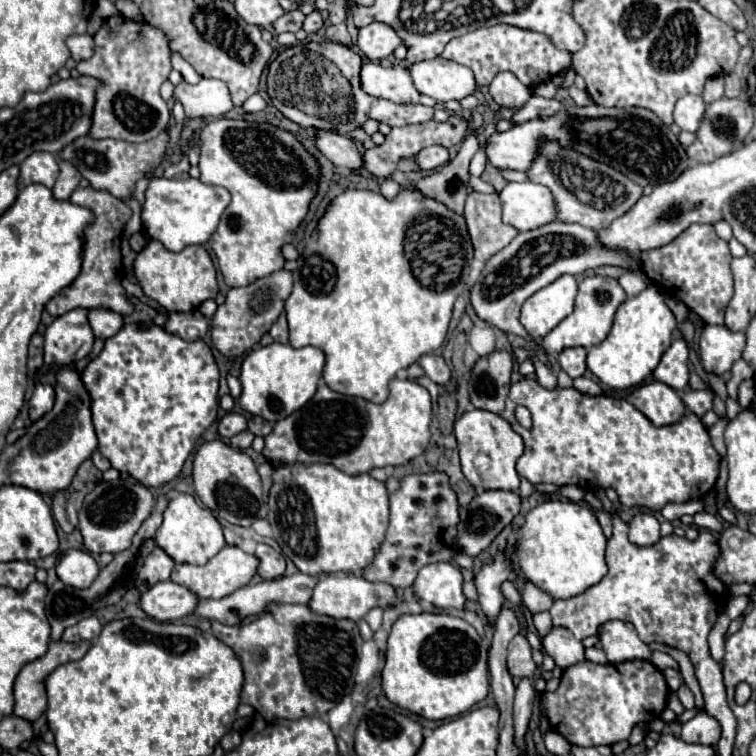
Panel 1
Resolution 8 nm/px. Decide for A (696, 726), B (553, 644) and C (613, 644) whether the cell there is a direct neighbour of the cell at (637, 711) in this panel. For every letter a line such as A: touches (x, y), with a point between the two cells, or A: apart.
A: apart
B: touches (573, 665)
C: touches (628, 660)

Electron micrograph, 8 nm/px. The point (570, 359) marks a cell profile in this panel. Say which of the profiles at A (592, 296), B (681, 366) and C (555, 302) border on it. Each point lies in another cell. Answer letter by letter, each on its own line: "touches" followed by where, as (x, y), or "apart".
A: touches (571, 347)
B: apart
C: apart

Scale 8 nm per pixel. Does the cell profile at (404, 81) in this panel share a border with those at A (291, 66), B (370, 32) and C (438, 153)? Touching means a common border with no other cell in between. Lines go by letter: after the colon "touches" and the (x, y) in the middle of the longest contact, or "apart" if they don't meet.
A: touches (386, 98)
B: touches (372, 60)
C: apart

